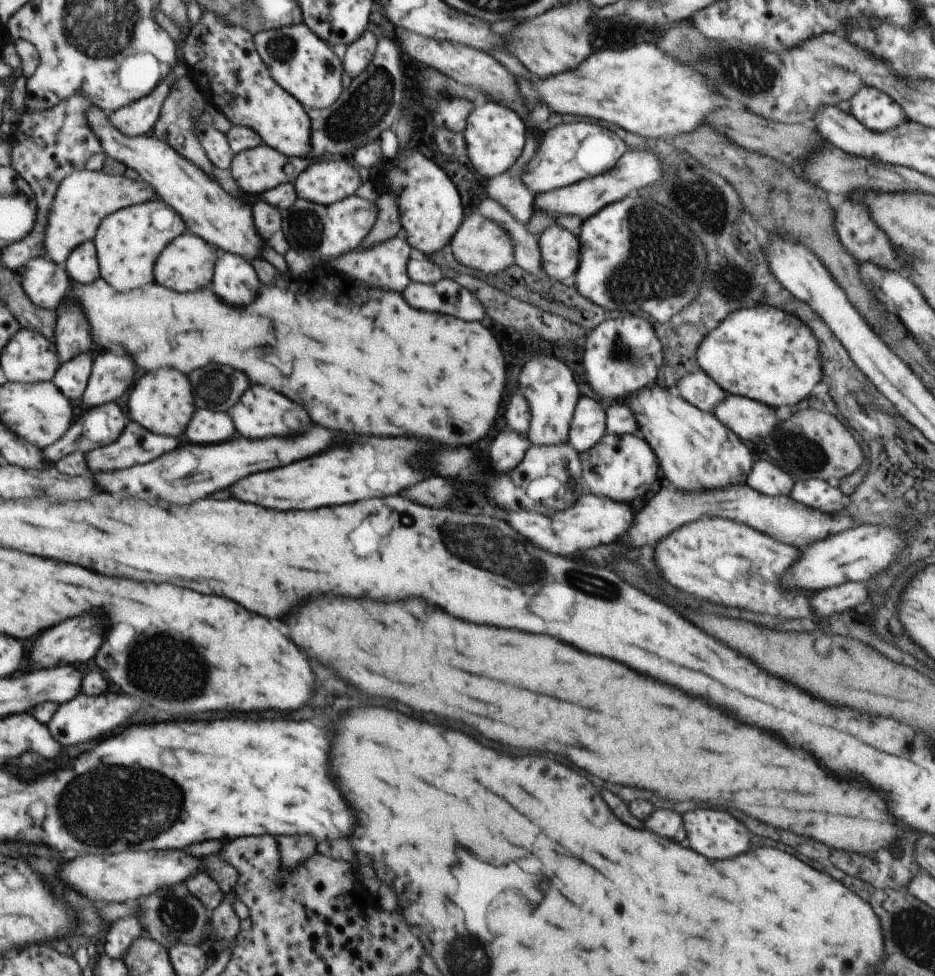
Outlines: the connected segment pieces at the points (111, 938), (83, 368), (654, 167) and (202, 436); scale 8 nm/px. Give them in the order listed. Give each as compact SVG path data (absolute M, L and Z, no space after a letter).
M135 916L119 918L110 926L104 936L104 952L110 958L122 959L132 942L145 934L139 918Z
M82 354L60 364L53 382L70 400L80 400L84 396L86 382L92 374L92 356Z
M626 151L616 162L612 170L604 174L581 180L580 182L557 188L556 190L537 193L533 206L536 211L543 211L548 216L576 215L583 221L600 212L610 203L622 200L630 194L630 190L638 190L642 186L654 184L662 176L662 164L652 152Z
M198 410L198 414L194 414L194 422L190 422L186 429L186 436L198 444L226 442L232 440L234 434L236 428L232 424L232 418L226 412L214 410Z

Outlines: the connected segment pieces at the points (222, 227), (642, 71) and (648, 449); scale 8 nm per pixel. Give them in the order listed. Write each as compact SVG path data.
M96 105L85 110L85 117L90 130L99 138L106 156L136 170L140 178L155 188L157 198L169 204L175 211L178 210L178 214L182 214L188 232L198 235L208 243L214 242L220 252L241 256L249 263L257 257L262 259L262 248L268 244L259 235L252 205L245 197L224 191L215 178L209 177L198 165L193 165L186 157L178 154L174 147L154 134L126 135Z
M648 42L636 44L634 48L628 48L628 50L592 52L588 60L584 60L582 66L578 66L578 72L574 68L558 76L550 76L544 80L538 78L532 82L528 82L526 78L516 78L516 86L518 86L519 98L526 106L544 102L546 106L550 106L549 109L552 112L574 114L574 116L592 118L598 122L610 122L628 132L648 138L670 140L677 134L684 136L697 129L697 126L704 123L705 118L718 108L712 104L712 96L716 95L716 92L712 92L712 88L704 84L700 74L694 74L694 70L686 70L686 66L674 62L674 58L670 58L668 54L662 54L654 44L648 44Z
M604 433L592 448L579 453L579 459L588 493L626 504L642 498L656 484L661 470L654 449L639 433L622 436Z

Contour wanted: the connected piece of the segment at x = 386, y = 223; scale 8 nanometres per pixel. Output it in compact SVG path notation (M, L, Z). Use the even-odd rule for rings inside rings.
M389 190L385 195L380 194L376 200L377 219L368 236L361 242L359 248L372 248L374 245L389 241L397 236L403 228L400 222L400 209L397 205L397 196Z

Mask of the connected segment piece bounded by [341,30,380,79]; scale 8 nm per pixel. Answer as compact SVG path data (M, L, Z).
M366 30L358 40L341 50L343 68L352 79L372 62L379 39L372 31Z

